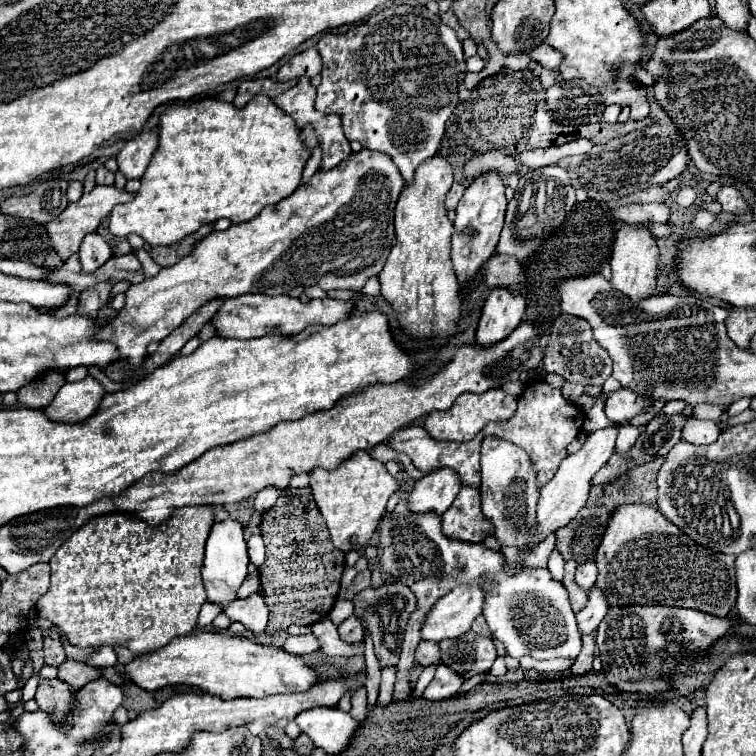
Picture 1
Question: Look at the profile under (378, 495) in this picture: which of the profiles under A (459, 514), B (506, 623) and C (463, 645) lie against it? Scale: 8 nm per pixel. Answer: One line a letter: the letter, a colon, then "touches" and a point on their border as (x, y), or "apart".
A: apart
B: touches (378, 524)
C: apart

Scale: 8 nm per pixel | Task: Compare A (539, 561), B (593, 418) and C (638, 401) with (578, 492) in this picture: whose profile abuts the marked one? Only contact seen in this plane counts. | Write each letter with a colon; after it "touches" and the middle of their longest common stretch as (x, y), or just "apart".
A: touches (538, 544)
B: touches (599, 428)
C: touches (614, 421)

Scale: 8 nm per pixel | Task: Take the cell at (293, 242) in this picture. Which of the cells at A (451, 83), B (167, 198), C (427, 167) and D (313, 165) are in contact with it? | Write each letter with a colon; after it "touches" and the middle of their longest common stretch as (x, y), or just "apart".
A: touches (390, 159)
B: touches (269, 206)
C: touches (398, 196)
D: touches (311, 177)

